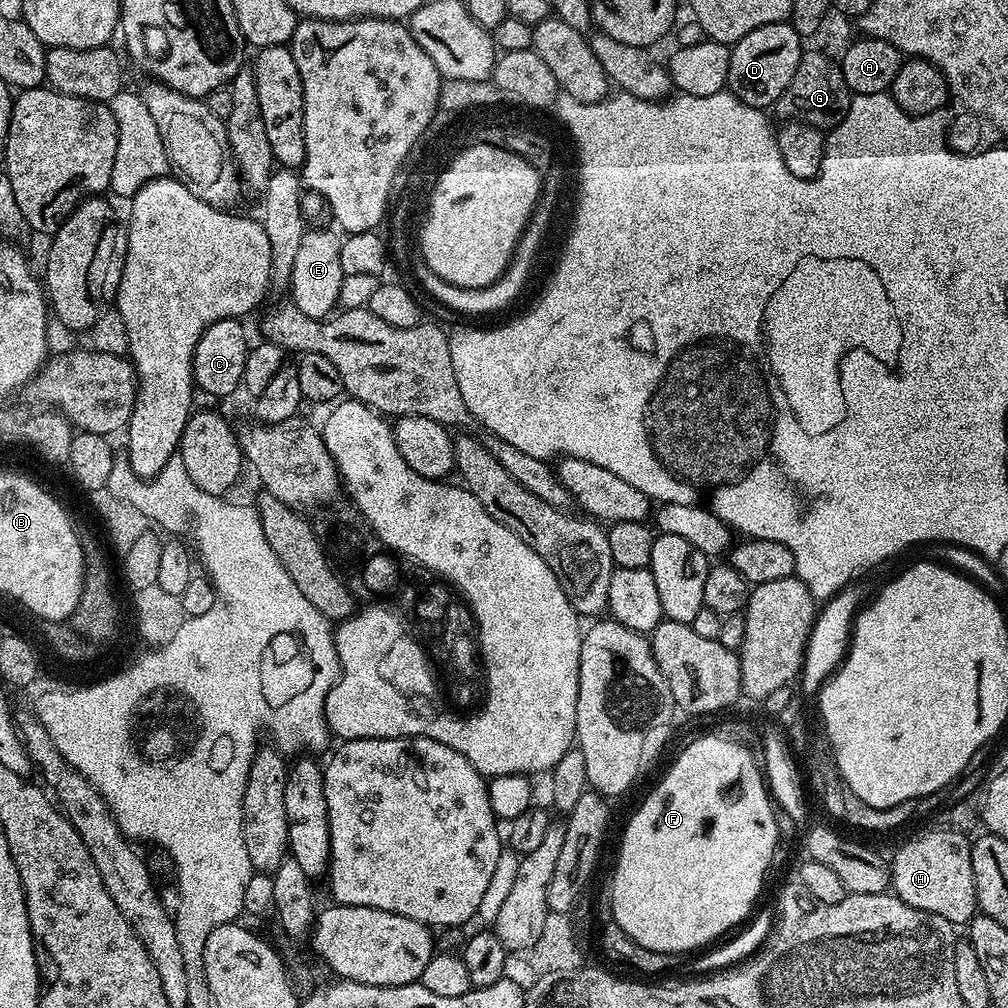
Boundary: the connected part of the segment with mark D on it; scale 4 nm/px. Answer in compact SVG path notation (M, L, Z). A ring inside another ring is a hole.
M788 22L750 30L746 38L731 45L727 91L733 92L744 104L761 110L771 109L786 90L786 86L790 86L790 78L794 78L794 70L798 70L798 62L802 55L800 43L802 37Z

